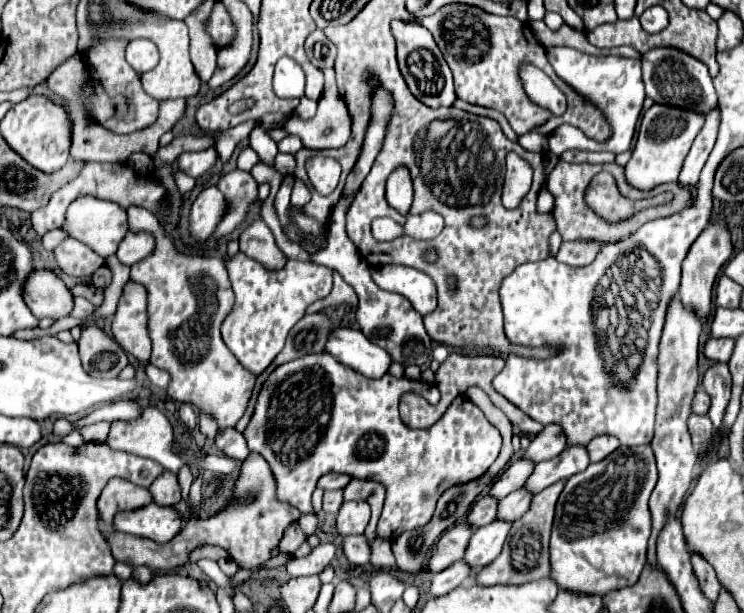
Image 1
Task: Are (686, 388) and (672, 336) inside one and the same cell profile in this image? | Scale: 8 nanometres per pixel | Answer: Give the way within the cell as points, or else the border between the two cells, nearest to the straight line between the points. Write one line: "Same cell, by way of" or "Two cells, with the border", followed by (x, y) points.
Same cell, by way of (679, 344)

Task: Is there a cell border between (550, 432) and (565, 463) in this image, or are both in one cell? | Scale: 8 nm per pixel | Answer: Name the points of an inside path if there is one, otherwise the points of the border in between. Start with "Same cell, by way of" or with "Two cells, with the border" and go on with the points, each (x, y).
Two cells, with the border (536, 464), (539, 464), (540, 462), (546, 460), (553, 460), (554, 458), (556, 458), (556, 456), (559, 456), (567, 448), (568, 445)

